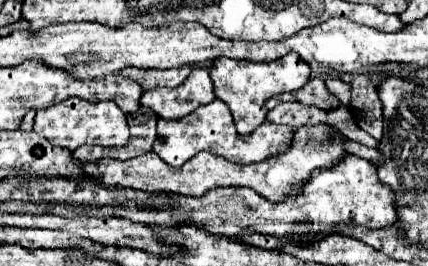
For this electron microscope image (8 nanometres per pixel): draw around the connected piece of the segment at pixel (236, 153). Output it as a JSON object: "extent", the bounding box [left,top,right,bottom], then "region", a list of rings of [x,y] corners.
{"extent":[153,99,293,167],"region":[[[215,99],[207,105],[201,105],[193,113],[185,115],[183,119],[157,119],[157,139],[153,143],[153,151],[171,167],[181,167],[185,161],[193,159],[199,151],[209,151],[213,155],[225,157],[227,161],[241,163],[241,165],[251,165],[265,161],[269,157],[277,157],[289,149],[293,141],[293,129],[287,125],[275,125],[265,121],[259,125],[253,133],[249,135],[239,135],[235,131],[229,107]]]}

